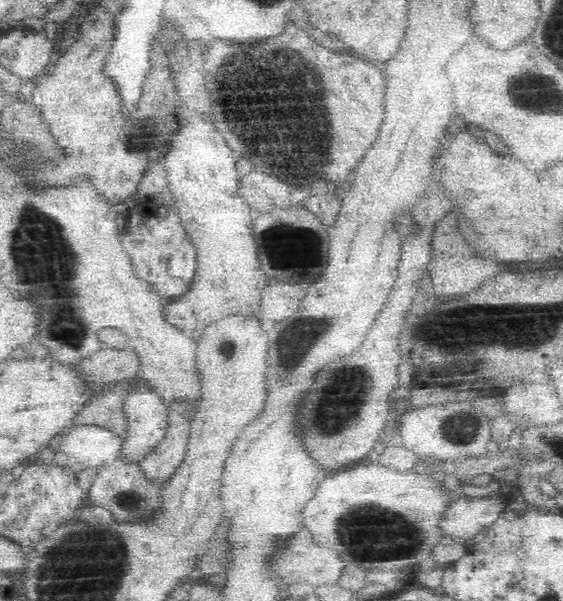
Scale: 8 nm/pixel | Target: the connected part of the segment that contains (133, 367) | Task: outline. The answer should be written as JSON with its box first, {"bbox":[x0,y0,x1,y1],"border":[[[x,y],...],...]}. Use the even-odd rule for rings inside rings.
{"bbox":[79,348,139,388],"border":[[[103,348],[101,352],[95,352],[95,356],[89,356],[79,362],[79,370],[85,374],[85,378],[101,388],[107,388],[109,384],[119,382],[123,378],[133,378],[139,366],[139,356],[129,348]]]}

